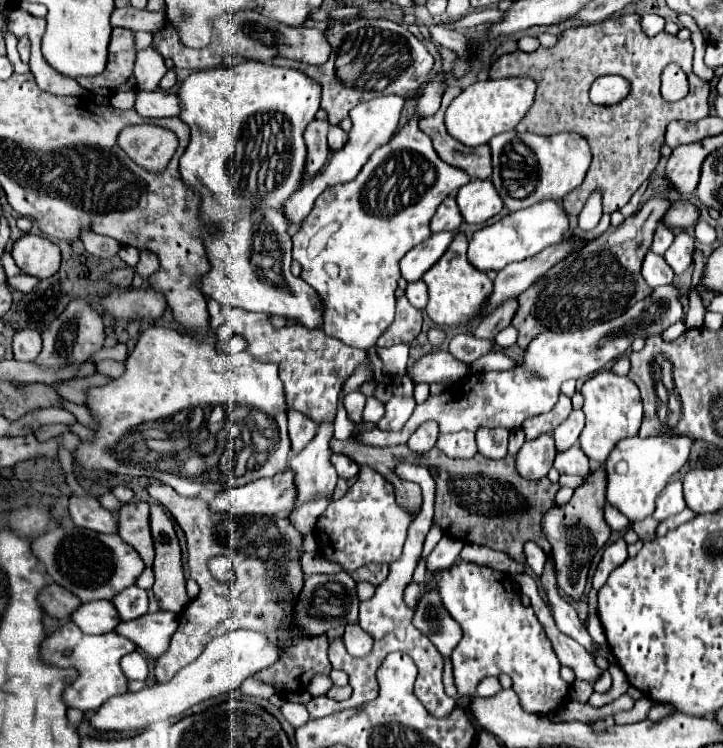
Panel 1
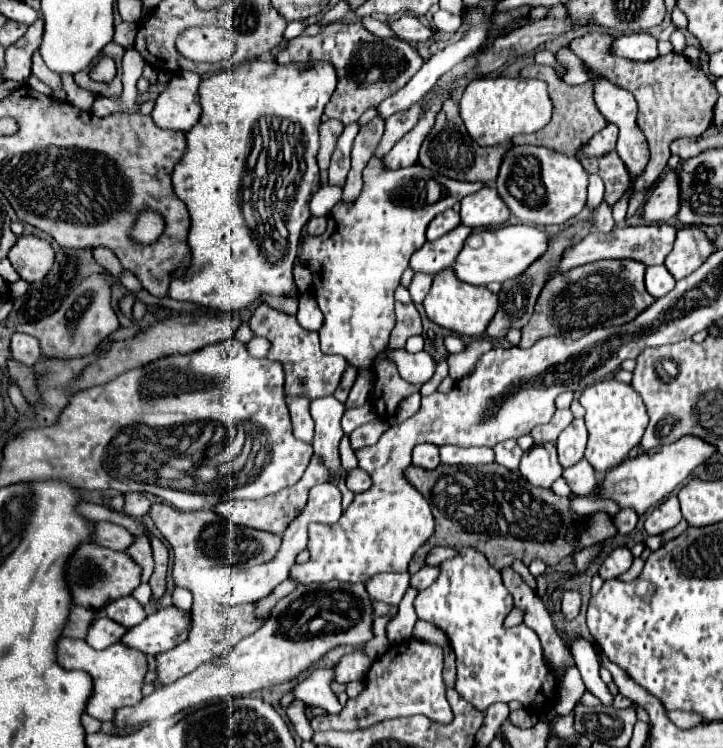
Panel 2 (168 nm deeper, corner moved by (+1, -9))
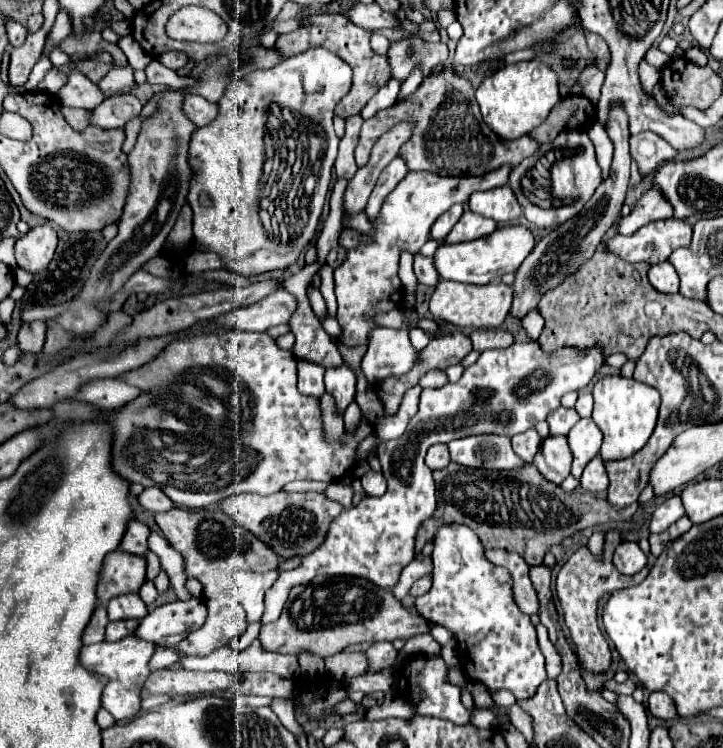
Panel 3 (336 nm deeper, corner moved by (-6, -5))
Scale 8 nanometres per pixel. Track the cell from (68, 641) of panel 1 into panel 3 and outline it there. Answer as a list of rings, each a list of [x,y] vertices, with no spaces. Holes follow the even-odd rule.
[[[127,636],[119,642],[99,642],[99,644],[81,648],[79,664],[87,670],[93,670],[93,672],[109,678],[107,686],[103,688],[101,704],[117,722],[131,720],[141,710],[139,694],[149,676],[149,660],[151,660],[153,652],[155,652],[155,646],[145,640],[139,640],[137,636]]]

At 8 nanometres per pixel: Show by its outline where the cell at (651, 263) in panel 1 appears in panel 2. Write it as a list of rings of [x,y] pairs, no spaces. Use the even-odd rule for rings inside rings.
[[[664,266],[646,268],[646,290],[654,298],[666,296],[674,288],[674,284],[676,284],[676,280],[672,278],[672,274]]]

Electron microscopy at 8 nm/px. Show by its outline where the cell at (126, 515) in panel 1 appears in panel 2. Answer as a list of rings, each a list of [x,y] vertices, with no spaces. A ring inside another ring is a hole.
[[[136,536],[134,544],[126,550],[126,554],[142,568],[142,582],[148,582],[148,578],[152,574],[152,568],[154,568],[150,540],[146,536]]]

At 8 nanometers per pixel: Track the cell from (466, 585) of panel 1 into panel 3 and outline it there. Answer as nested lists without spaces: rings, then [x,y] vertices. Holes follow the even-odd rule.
[[[465,524],[441,526],[435,534],[433,546],[433,586],[427,594],[415,600],[417,612],[453,632],[459,646],[459,662],[465,662],[465,674],[471,680],[483,682],[489,692],[509,690],[515,698],[533,696],[539,684],[547,678],[545,658],[539,650],[531,618],[523,614],[513,600],[513,582],[509,580],[509,572],[485,560],[485,546],[481,546],[477,534],[471,528],[465,528]]]

